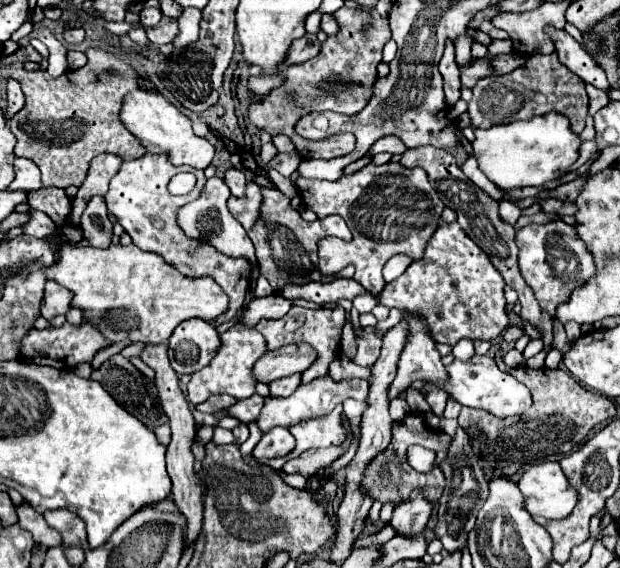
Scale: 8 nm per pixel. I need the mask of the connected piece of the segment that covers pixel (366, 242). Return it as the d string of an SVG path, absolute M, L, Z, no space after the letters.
M371 163L353 175L341 177L335 183L299 177L295 179L295 187L305 207L317 213L319 219L327 215L341 215L353 233L349 243L336 237L319 241L318 269L323 275L333 275L347 263L353 263L355 281L373 295L379 295L385 287L381 269L393 255L407 253L413 259L423 257L431 235L439 227L441 211L445 207L437 191L429 185L421 167L401 169L401 173L395 175L381 175L381 167Z

